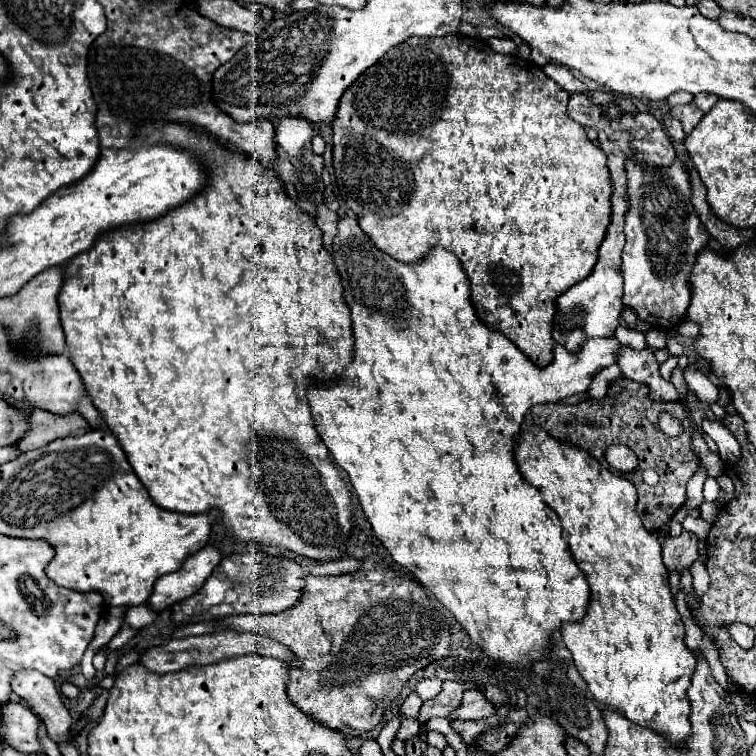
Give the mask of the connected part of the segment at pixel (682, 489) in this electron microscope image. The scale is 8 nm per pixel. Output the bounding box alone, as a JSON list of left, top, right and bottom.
[530,379,698,531]

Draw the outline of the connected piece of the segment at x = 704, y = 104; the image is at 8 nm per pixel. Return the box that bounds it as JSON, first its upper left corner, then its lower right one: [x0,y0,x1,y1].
[694,93,720,113]

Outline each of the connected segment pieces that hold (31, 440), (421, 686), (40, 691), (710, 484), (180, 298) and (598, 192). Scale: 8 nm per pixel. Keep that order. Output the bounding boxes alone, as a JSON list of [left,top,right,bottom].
[[18,409,88,451],[416,677,442,699],[12,669,72,743],[704,479,720,503],[58,121,354,561],[332,35,610,365]]

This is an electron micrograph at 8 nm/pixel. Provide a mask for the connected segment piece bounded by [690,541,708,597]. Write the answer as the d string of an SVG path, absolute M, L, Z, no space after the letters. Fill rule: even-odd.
M700 541L700 559L692 565L692 587L694 587L694 595L700 597L708 591L708 573L704 567L704 557L706 557L706 543Z

